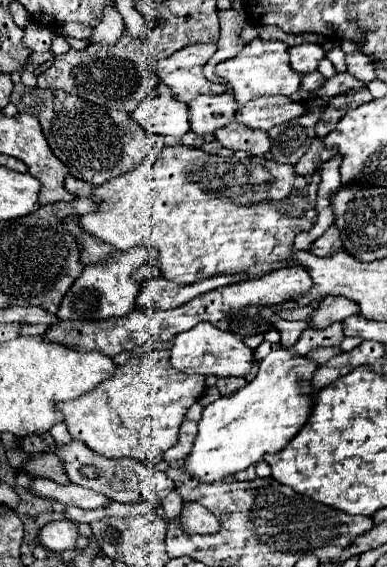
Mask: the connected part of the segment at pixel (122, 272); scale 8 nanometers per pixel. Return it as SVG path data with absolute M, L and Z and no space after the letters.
M135 247L129 251L123 251L121 255L115 255L115 259L109 259L109 263L103 265L87 265L79 279L73 283L73 287L67 291L67 295L61 301L61 307L57 311L59 319L71 319L71 321L95 321L95 319L109 319L109 317L125 317L129 311L135 309L135 297L141 289L141 285L131 279L131 273L153 259L155 253L145 247Z

